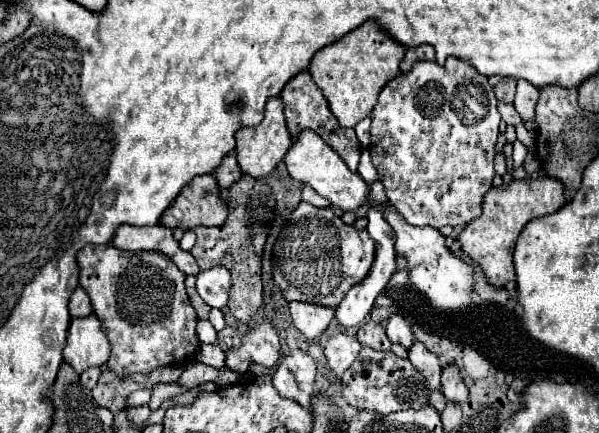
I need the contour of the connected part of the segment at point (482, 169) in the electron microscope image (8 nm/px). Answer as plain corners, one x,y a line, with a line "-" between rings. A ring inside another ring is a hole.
447,58
445,66
439,66
437,62
415,62
411,72
407,74
399,74
395,80
391,80
379,94
377,104
373,108
371,114
373,122
371,122
371,144
369,144
369,152
373,158
373,166
379,172
379,180
385,186
385,194
391,200
391,204
397,208
397,212
413,226
431,226
431,228
441,228
445,224
451,226
465,226
471,220
475,220
477,216
481,216
481,202
485,192
491,188
491,180
495,176
493,170
493,158
495,158
495,142
497,142
497,134
499,134
499,122
501,116
497,112
497,98
493,92
493,86
489,84
489,80
485,76
481,76
473,66
469,66
467,62
459,60
459,58

